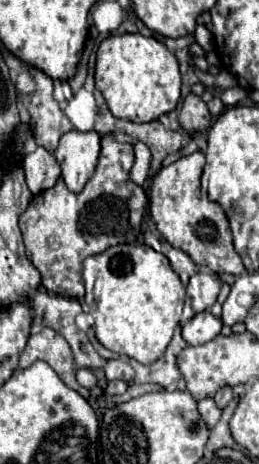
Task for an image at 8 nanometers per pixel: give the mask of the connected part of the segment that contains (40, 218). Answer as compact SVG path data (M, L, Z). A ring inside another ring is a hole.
M102 135L102 149L100 149L98 167L96 167L92 179L86 183L84 191L82 193L70 193L68 187L64 185L64 181L58 179L58 183L52 189L36 195L32 199L32 203L28 205L26 213L20 217L20 229L22 229L22 235L24 235L28 259L40 271L42 285L50 293L64 295L64 297L84 297L82 261L90 255L102 253L110 245L134 243L138 239L142 215L144 215L144 205L146 205L146 193L140 185L136 185L130 179L132 161L134 161L132 143L120 143L112 135Z

